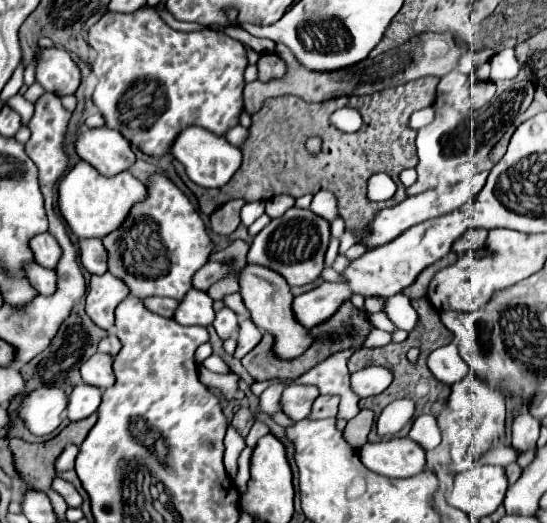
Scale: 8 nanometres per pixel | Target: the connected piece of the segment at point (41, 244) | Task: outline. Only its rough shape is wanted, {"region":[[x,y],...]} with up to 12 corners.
{"region":[[51,233],[33,237],[35,261],[55,269],[61,257],[59,243]]}

